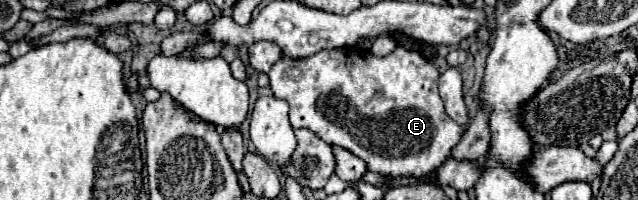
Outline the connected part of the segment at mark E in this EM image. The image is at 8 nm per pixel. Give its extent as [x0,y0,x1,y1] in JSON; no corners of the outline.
[268,46,462,176]

